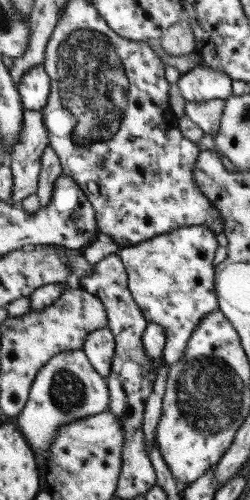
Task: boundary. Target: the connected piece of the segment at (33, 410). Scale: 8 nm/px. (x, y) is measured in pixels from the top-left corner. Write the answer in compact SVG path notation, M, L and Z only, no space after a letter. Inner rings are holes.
M81 349L51 356L51 360L35 377L26 407L17 418L18 426L36 452L39 465L43 465L46 471L51 458L50 444L60 426L101 414L108 410L109 402L109 386L105 378L90 364Z

